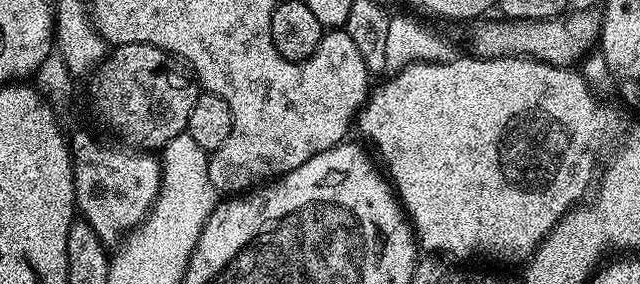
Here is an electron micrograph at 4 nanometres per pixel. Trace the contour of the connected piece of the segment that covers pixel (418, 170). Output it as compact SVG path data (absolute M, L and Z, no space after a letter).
M528 56L469 59L459 58L447 64L413 64L393 73L387 84L380 85L378 89L375 87L369 93L366 103L363 104L356 117L356 128L362 131L363 138L361 139L367 145L375 144L378 147L378 152L382 155L387 170L390 171L389 183L398 197L402 211L406 213L406 219L410 221L416 243L423 253L437 254L439 257L449 258L454 262L470 260L473 256L483 256L486 260L499 260L502 264L520 263L521 265L529 261L541 246L543 238L560 222L563 214L587 199L600 172L602 151L606 147L609 149L615 143L614 135L618 132L618 116L608 105L598 101L601 99L586 83L581 71L574 68L557 68L539 60L532 60Z

